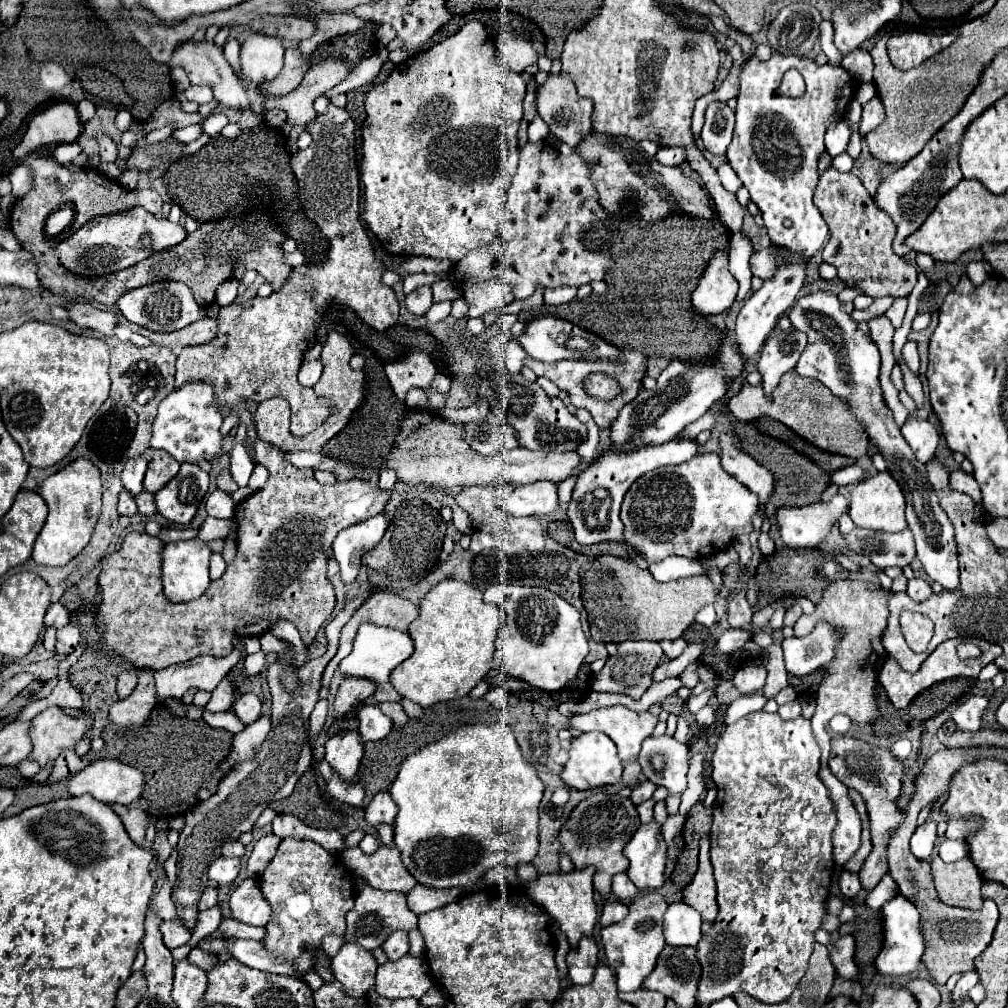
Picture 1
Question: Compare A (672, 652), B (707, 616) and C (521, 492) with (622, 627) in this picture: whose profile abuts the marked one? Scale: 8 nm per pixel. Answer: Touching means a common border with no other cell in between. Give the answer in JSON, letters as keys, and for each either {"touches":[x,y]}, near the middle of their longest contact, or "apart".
{"A":{"touches":[670,639]},"B":{"touches":[699,610]},"C":"apart"}

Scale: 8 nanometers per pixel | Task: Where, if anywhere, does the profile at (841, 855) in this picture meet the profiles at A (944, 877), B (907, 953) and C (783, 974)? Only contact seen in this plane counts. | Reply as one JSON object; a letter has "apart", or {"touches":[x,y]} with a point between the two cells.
{"A":"apart","B":"apart","C":{"touches":[835,813]}}

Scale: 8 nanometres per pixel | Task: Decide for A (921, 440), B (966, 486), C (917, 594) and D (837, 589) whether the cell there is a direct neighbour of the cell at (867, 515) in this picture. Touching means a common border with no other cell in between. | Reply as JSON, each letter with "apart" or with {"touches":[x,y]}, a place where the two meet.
{"A":"apart","B":"apart","C":"apart","D":"apart"}

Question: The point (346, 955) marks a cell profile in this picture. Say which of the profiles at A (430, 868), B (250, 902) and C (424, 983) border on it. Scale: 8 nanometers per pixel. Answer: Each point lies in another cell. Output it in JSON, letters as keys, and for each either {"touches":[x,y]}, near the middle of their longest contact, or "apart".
{"A":"apart","B":"apart","C":{"touches":[375,975]}}

